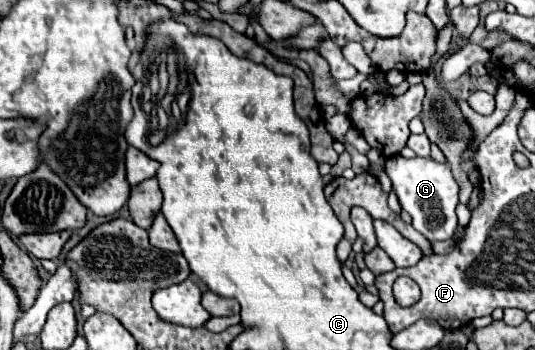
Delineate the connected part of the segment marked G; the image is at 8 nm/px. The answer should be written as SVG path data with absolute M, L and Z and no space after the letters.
M390 157L386 161L386 173L392 179L394 193L400 199L400 205L404 211L412 215L412 225L418 229L428 241L446 241L452 239L458 229L456 219L456 205L458 205L458 193L460 187L446 163L436 163L434 159L414 157Z

